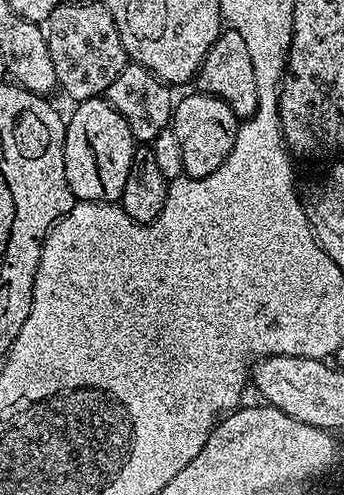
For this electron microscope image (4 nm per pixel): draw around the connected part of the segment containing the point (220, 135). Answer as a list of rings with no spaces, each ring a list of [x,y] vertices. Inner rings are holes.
[[[191,92],[184,99],[175,103],[170,128],[174,136],[178,136],[178,144],[182,148],[182,164],[185,175],[189,178],[210,176],[210,172],[218,172],[222,164],[230,156],[236,139],[238,120],[234,112],[230,112],[230,104],[218,100],[209,94]]]

